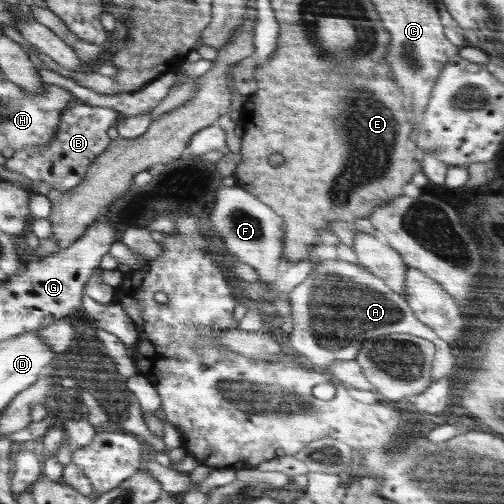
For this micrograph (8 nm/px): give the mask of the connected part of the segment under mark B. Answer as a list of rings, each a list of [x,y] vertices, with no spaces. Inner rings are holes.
[[[74,104],[69,106],[60,113],[60,126],[56,129],[56,137],[50,143],[46,143],[43,148],[33,148],[30,146],[24,150],[13,152],[12,157],[6,159],[4,167],[8,170],[14,170],[30,178],[30,180],[44,181],[51,189],[66,191],[76,188],[79,185],[88,171],[88,165],[100,156],[111,142],[108,136],[108,130],[115,126],[117,121],[120,121],[123,114],[119,111],[114,111],[112,108],[91,106],[90,104]]]

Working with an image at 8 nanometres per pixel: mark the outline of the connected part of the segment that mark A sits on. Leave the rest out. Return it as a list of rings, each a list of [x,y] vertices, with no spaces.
[[[320,260],[316,270],[289,292],[288,303],[292,310],[290,322],[294,324],[290,333],[290,338],[294,342],[294,350],[306,356],[314,368],[328,368],[336,361],[355,360],[365,342],[375,337],[408,334],[432,343],[439,338],[432,328],[416,319],[416,315],[398,292],[394,292],[382,278],[376,276],[368,268],[356,263],[342,262],[342,260]]]

